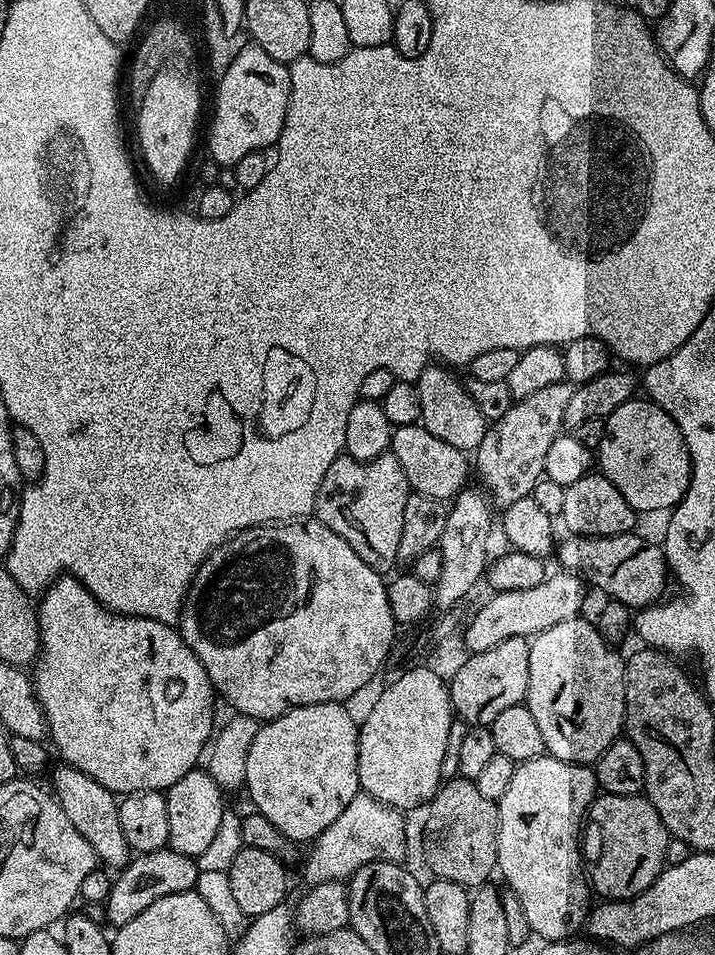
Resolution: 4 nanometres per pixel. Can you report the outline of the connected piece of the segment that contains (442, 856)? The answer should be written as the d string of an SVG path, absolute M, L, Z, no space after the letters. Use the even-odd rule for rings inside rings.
M457 778L444 780L436 795L426 805L428 817L424 820L424 860L428 863L431 875L438 880L458 882L458 886L475 890L487 885L488 880L497 871L498 826L500 825L500 805L486 798L478 791L475 780Z

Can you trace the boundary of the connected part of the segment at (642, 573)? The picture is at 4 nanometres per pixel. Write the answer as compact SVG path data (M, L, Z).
M635 531L623 532L617 536L568 534L565 535L565 540L563 537L559 541L554 556L555 559L560 559L559 567L563 571L575 572L581 580L604 591L613 601L632 610L647 608L665 595L664 587L668 580L670 584L670 573L663 547L636 535Z

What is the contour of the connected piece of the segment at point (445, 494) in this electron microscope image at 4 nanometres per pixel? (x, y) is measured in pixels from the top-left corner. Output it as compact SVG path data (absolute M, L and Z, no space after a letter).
M421 423L402 426L393 431L390 455L398 458L398 466L402 466L402 474L406 474L412 492L448 502L469 483L469 457L462 450L442 442L442 438L434 438L434 434L430 434L430 430L426 430Z

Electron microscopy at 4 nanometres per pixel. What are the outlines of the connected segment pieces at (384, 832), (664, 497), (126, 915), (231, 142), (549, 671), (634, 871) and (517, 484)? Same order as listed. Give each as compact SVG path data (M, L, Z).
M358 795L321 836L316 837L312 848L306 852L304 876L309 885L325 883L327 880L341 880L351 877L364 864L375 860L403 861L404 856L404 816L398 808L391 808L378 802L373 796Z
M647 398L630 399L606 417L604 437L598 449L598 468L610 482L614 482L622 498L630 502L630 506L637 514L675 508L686 494L688 483L692 481L692 460L686 450L684 435L678 430L670 414L663 412Z
M167 846L153 852L133 855L127 866L115 873L106 901L107 923L112 923L113 929L119 930L126 926L126 922L134 922L134 918L138 918L138 914L142 914L146 906L158 902L158 898L193 891L201 869L201 865L193 857L178 854Z
M248 42L241 47L233 64L219 77L216 109L208 128L208 153L221 166L236 164L246 154L271 149L282 134L291 92L289 65L279 64L266 50Z
M583 618L558 622L558 626L550 626L550 630L542 630L542 634L531 637L530 640L530 691L526 697L526 703L530 714L534 714L534 723L542 733L544 751L549 756L558 758L562 762L571 764L595 765L598 757L621 735L624 727L624 660L614 649L608 648L609 641L595 623Z
M597 795L582 828L582 859L591 891L604 900L632 900L642 894L666 867L669 839L658 810L643 795Z
M568 382L545 386L515 401L510 410L502 414L502 418L489 423L474 453L474 472L480 475L479 483L486 489L491 503L497 509L509 508L518 502L518 498L532 495L534 486L544 476L546 453L550 451L554 438L562 435L566 405L570 403L572 390L573 385Z

